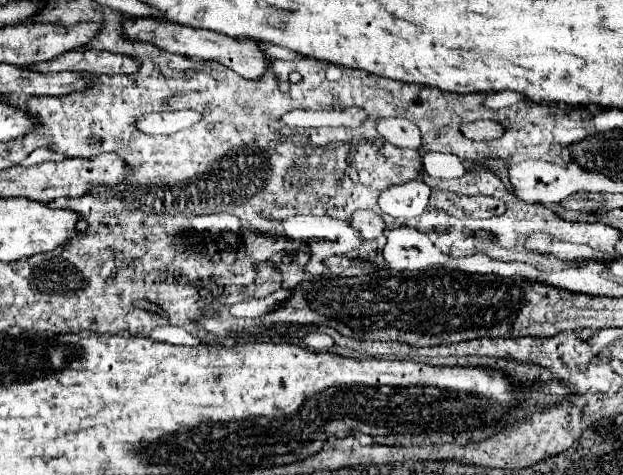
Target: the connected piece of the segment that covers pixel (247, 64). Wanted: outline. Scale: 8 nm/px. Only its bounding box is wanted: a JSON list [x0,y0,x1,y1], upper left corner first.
[125,18,271,80]

